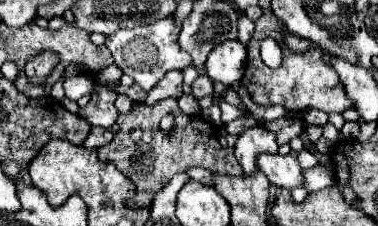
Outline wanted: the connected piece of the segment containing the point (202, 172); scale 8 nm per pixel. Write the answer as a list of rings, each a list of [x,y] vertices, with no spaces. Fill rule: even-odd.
[[[193,167],[189,171],[185,171],[193,181],[199,181],[203,185],[211,185],[211,171],[203,169],[203,167]]]

